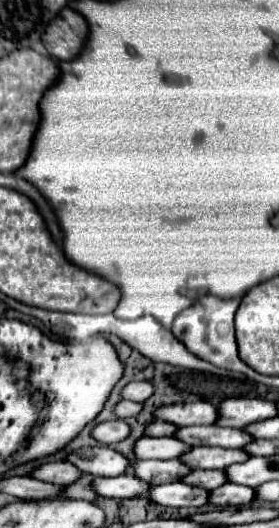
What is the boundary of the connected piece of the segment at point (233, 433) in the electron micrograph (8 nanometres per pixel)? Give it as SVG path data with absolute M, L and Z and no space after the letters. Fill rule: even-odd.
M207 425L207 427L181 427L175 431L173 435L175 439L195 447L195 445L215 445L215 447L231 447L231 449L239 449L245 443L253 441L251 435L239 431L239 429L227 429L227 427L215 427L215 425Z

